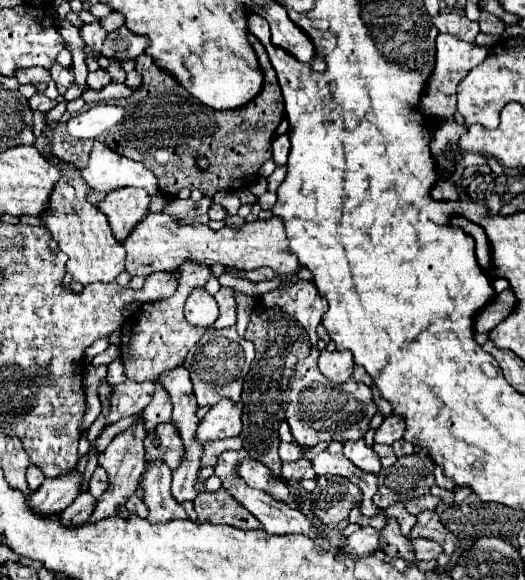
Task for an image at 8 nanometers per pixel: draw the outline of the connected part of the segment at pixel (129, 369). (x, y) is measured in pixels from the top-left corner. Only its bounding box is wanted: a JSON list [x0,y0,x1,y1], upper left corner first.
[122,263,210,381]

